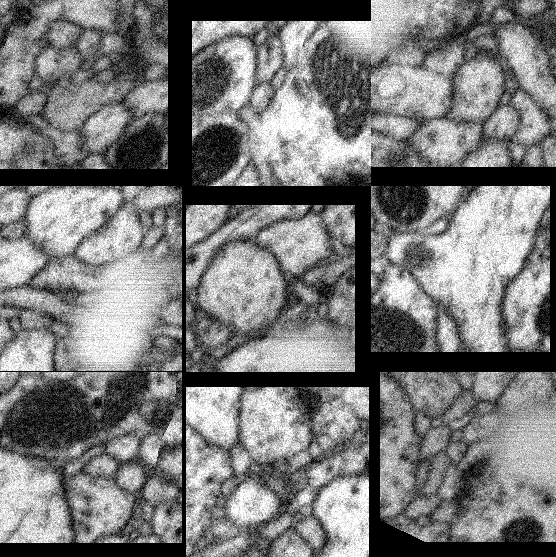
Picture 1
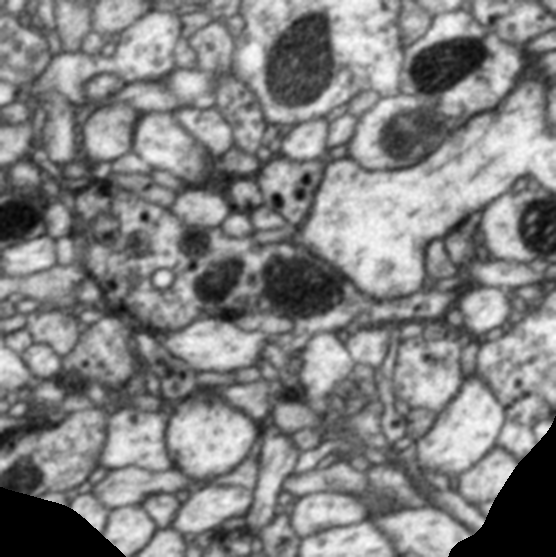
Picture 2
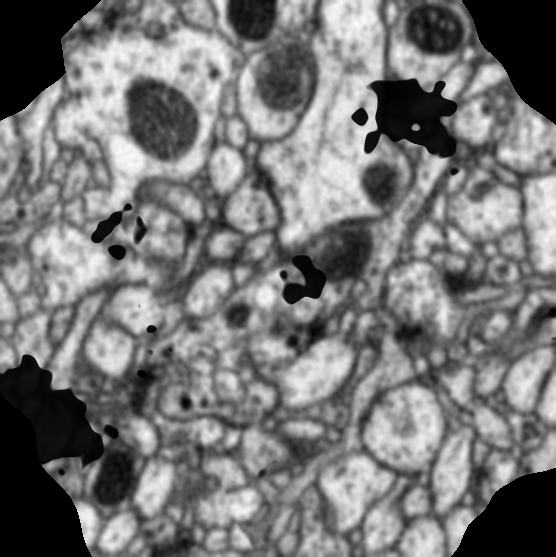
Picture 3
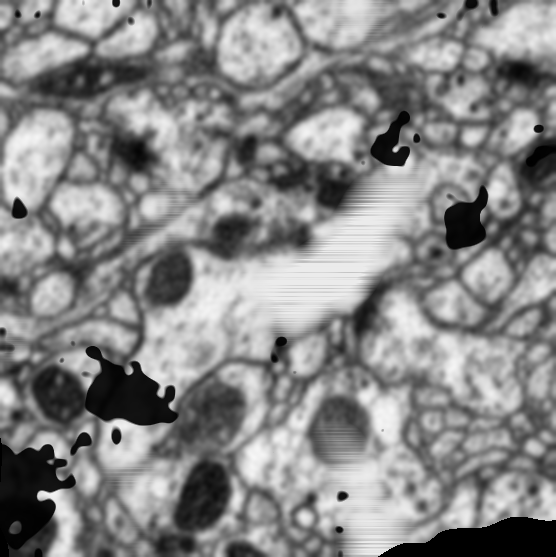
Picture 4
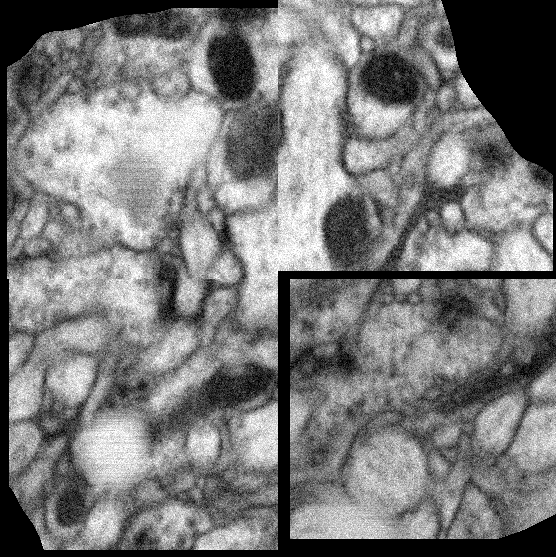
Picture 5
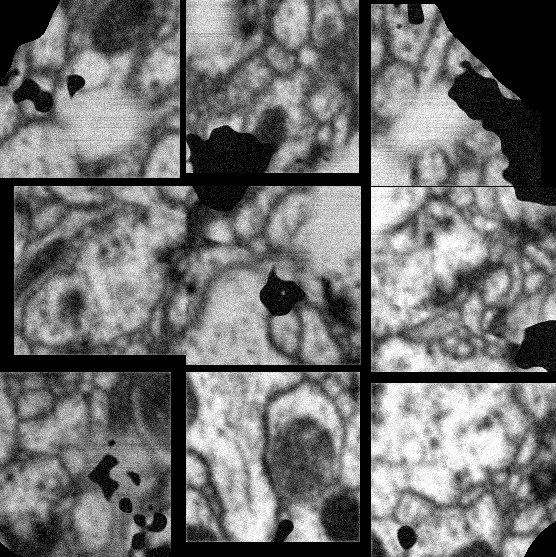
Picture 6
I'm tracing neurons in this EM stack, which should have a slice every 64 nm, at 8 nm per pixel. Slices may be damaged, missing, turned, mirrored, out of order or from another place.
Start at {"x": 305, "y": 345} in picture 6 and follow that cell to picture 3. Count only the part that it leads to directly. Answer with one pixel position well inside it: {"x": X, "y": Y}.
{"x": 226, "y": 169}

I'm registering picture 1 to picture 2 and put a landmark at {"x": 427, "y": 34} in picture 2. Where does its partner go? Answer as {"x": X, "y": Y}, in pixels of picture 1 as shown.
{"x": 234, "y": 178}

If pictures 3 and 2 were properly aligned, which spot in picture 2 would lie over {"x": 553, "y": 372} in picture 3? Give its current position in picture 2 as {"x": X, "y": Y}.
{"x": 342, "y": 529}

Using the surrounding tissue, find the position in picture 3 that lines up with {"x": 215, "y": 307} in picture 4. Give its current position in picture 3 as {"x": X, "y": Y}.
{"x": 330, "y": 178}

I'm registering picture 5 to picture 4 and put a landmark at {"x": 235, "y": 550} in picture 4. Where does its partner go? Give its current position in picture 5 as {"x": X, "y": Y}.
{"x": 178, "y": 30}

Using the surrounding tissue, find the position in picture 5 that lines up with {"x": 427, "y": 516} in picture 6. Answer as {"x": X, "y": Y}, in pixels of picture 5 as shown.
{"x": 158, "y": 77}

